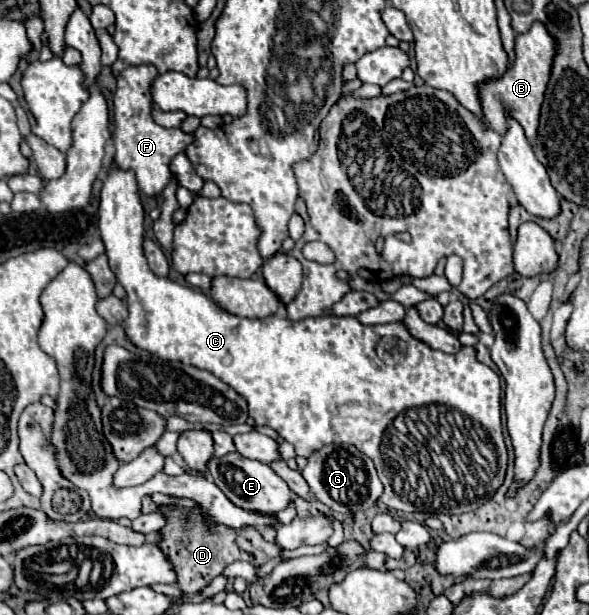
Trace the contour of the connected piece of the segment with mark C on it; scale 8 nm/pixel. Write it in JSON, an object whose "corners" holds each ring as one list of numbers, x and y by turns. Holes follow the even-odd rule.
{"corners":[[111,167,101,189,99,229,109,257,109,267,127,291,129,317,123,325,127,337,137,347,167,361,179,361,215,373,215,377,231,385,247,401,249,417,259,425,273,427,285,441,293,443,297,455,311,457,311,453,331,443,355,445,361,453,373,459,385,487,381,501,389,509,405,513,421,511,431,515,459,515,475,511,495,495,507,471,507,447,501,431,500,376,477,361,473,347,463,347,453,355,435,351,427,343,415,339,401,321,391,325,363,325,357,317,337,315,323,315,295,323,277,315,265,317,263,321,235,317,201,291,153,275,143,253,143,219,145,211,135,173,131,169],[385,335,391,337,391,365,377,355,377,345],[443,463,451,463,455,471,451,469,447,473],[451,473,455,473,453,477,467,477,467,487,455,487,449,481]]}

